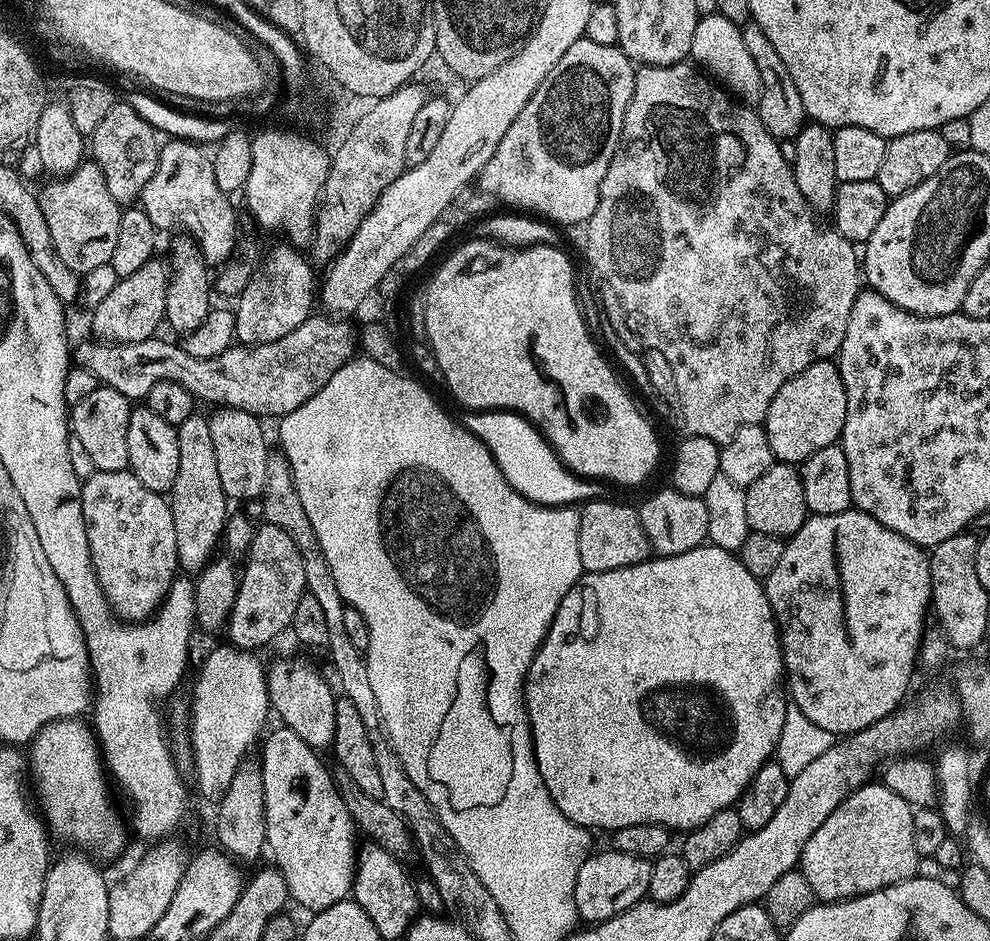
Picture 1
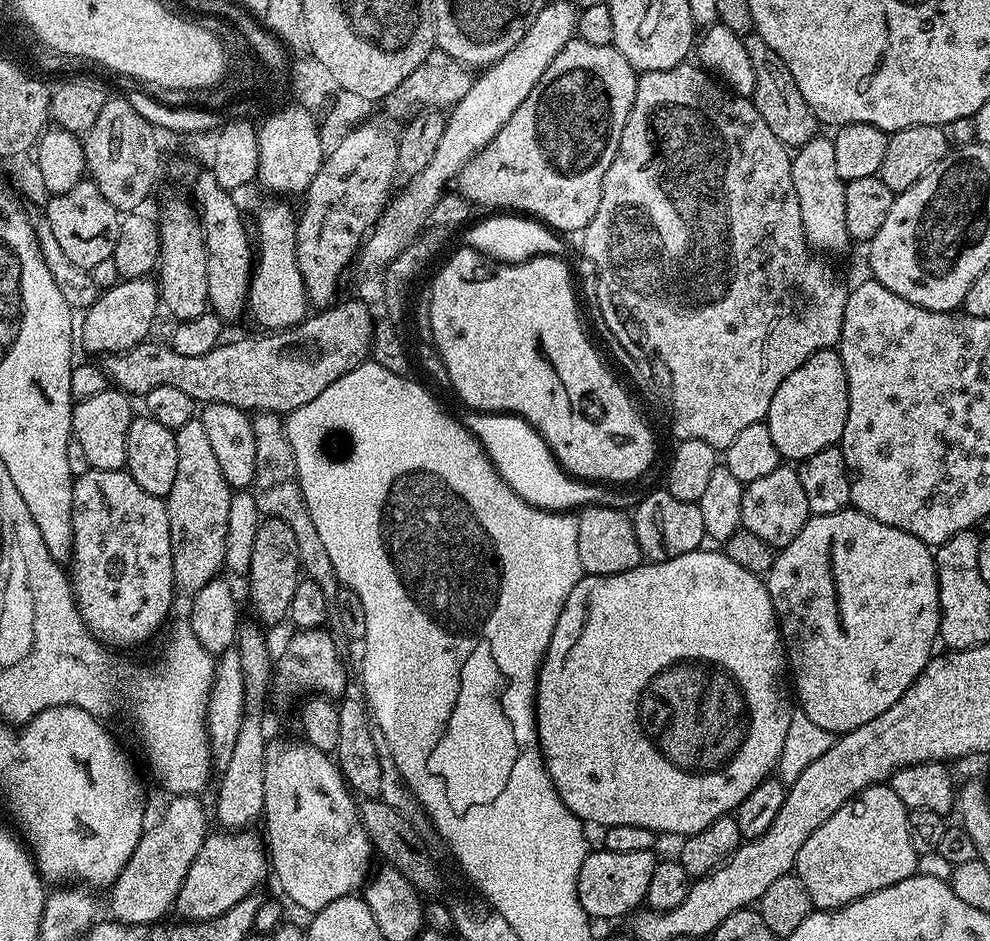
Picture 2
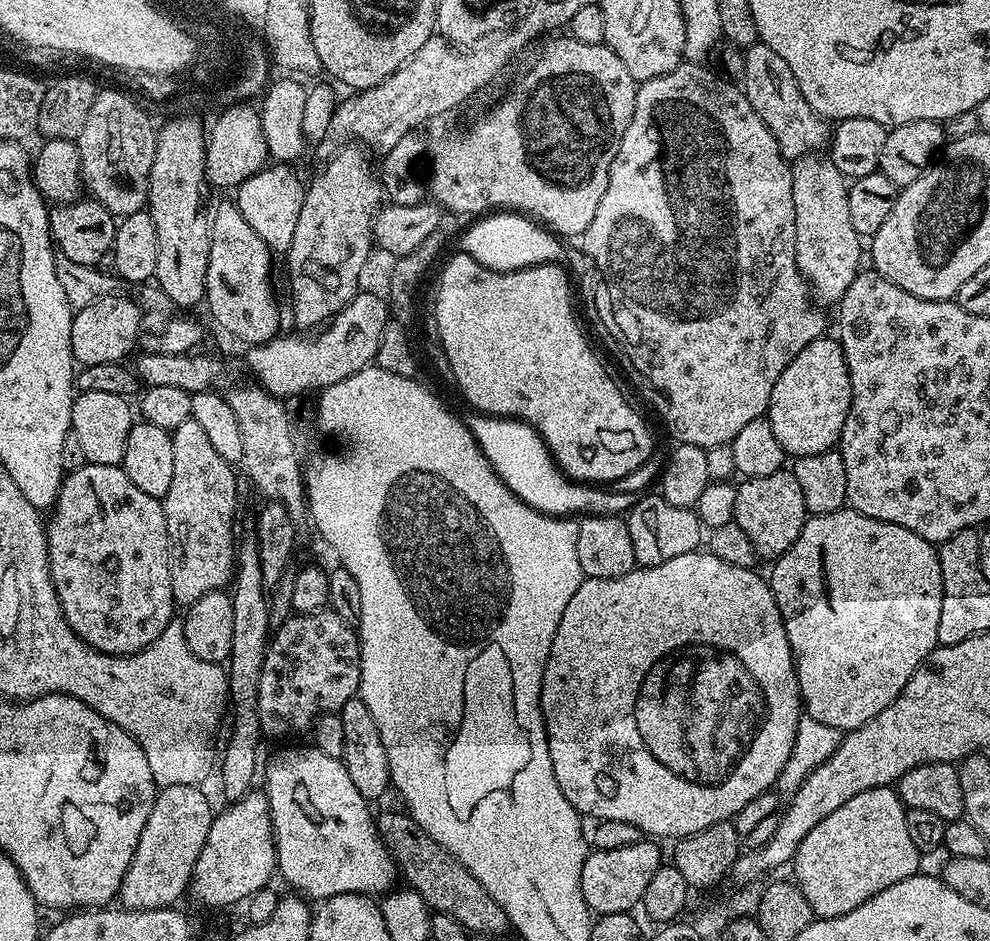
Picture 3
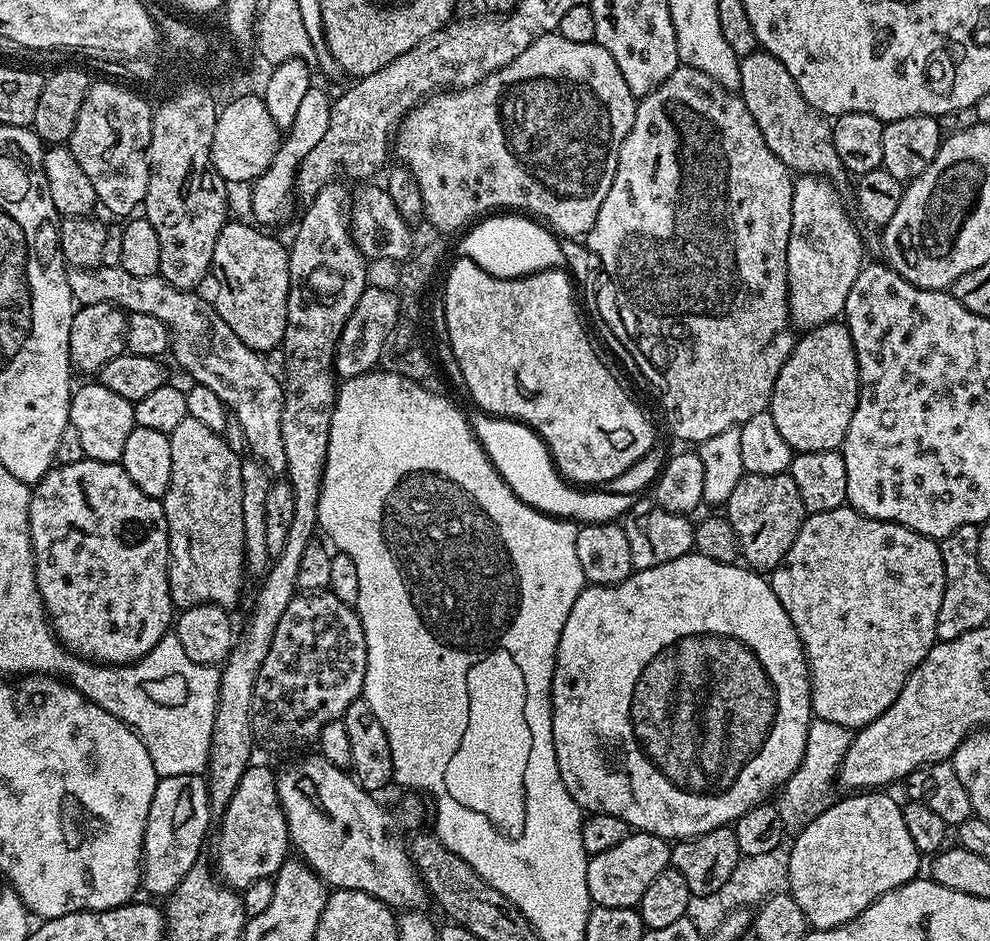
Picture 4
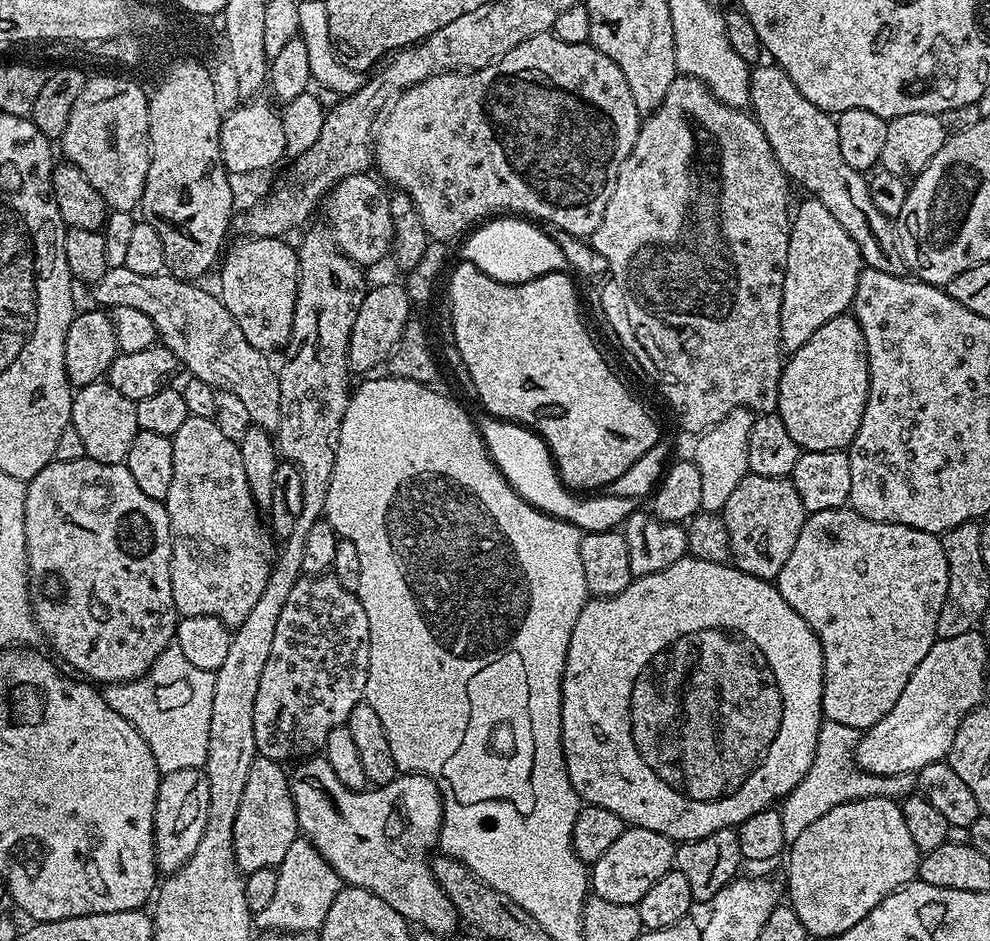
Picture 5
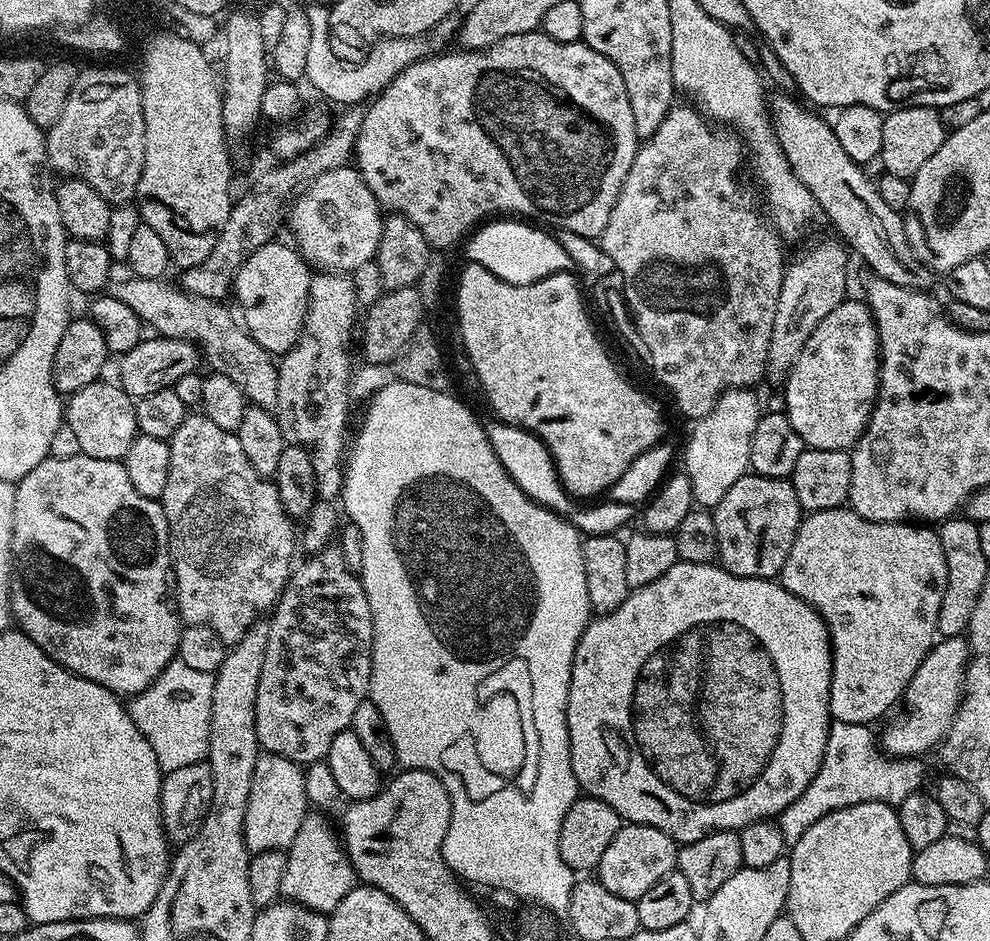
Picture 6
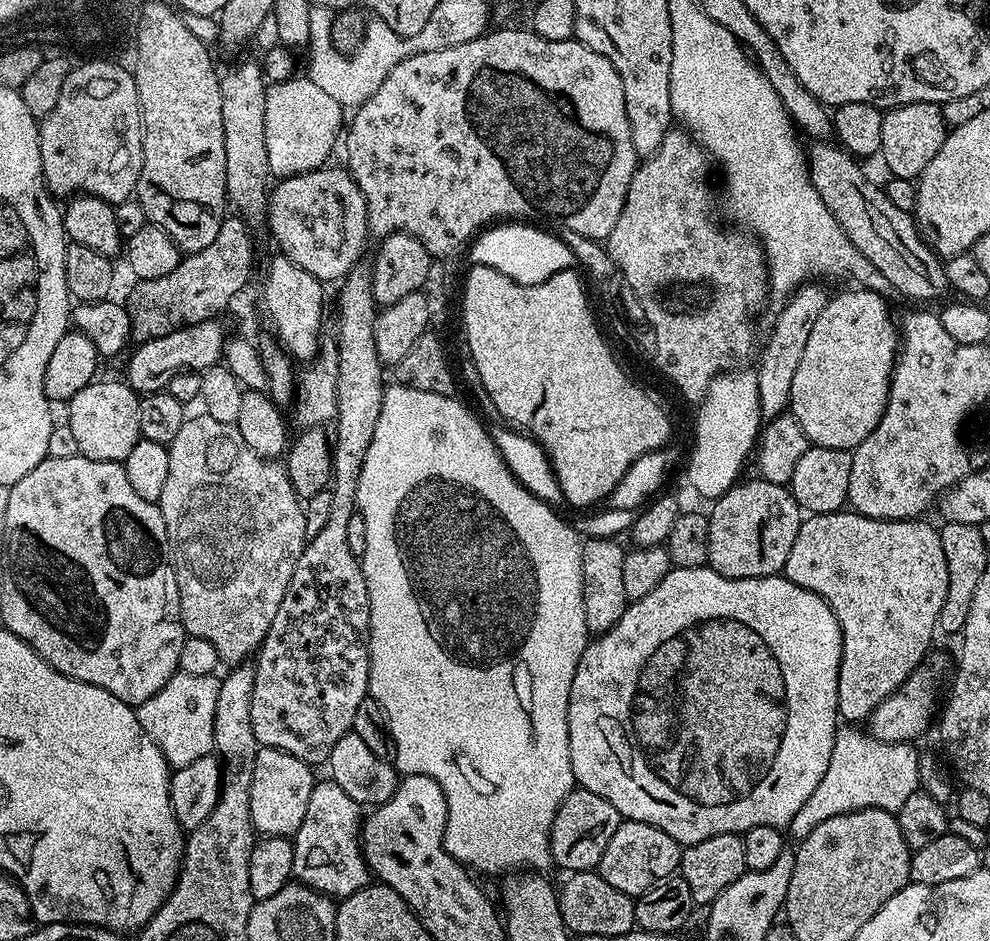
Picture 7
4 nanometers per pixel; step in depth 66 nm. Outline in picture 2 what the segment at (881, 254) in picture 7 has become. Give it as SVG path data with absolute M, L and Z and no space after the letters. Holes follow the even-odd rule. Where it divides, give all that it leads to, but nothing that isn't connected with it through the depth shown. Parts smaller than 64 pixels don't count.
M755 34L744 36L746 54L750 54L750 62L754 62L754 94L750 97L756 105L758 114L762 114L762 122L774 130L774 138L781 140L786 146L799 146L806 143L811 136L817 135L818 121L806 106L806 98L802 98L802 90L794 86L794 78L790 70L786 70L786 62L766 46L766 42Z

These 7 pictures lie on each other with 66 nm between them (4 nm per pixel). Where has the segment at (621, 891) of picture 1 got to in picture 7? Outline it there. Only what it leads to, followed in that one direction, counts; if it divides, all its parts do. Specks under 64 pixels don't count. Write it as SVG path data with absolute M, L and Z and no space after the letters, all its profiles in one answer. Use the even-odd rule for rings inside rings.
M624 820L618 830L614 830L614 838L610 838L606 854L602 854L598 871L614 890L622 890L622 894L635 898L679 869L681 851L681 845L670 838L670 834L646 822Z

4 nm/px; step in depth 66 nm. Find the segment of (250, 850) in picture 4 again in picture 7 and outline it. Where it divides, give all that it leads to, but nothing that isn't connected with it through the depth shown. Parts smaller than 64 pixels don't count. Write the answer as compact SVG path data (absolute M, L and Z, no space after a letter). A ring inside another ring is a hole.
M257 747L250 778L250 818L253 829L261 837L292 838L295 835L306 817L310 794L318 781L318 776L312 772L315 772L313 765L307 764L302 758L296 758L294 754L277 748Z

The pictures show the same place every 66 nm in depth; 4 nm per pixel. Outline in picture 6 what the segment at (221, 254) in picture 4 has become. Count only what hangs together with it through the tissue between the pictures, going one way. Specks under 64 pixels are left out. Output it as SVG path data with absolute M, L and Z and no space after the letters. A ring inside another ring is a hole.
M273 242L254 250L232 281L232 292L240 303L243 327L267 352L279 358L298 342L306 318L310 282L310 265L291 243Z

